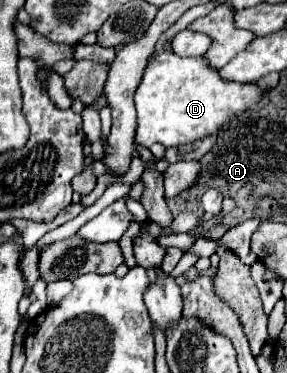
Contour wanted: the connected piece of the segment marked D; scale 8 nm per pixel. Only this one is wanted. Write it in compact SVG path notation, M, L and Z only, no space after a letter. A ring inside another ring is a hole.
M165 51L149 59L143 79L135 91L135 109L137 109L137 131L135 131L135 145L151 147L153 143L161 143L163 147L177 147L183 143L191 143L203 139L211 133L217 133L223 125L231 121L231 117L241 117L245 111L253 109L267 93L259 89L255 83L233 83L219 77L215 69L207 65L203 57L189 57L183 59L173 51Z

